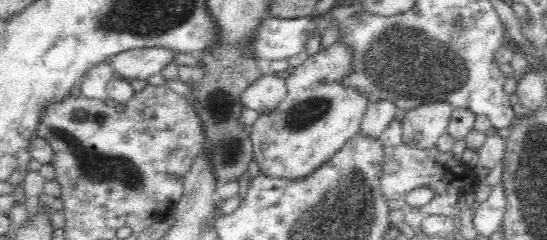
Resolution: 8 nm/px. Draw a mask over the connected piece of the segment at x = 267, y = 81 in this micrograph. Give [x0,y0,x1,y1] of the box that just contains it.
[240,72,287,114]

